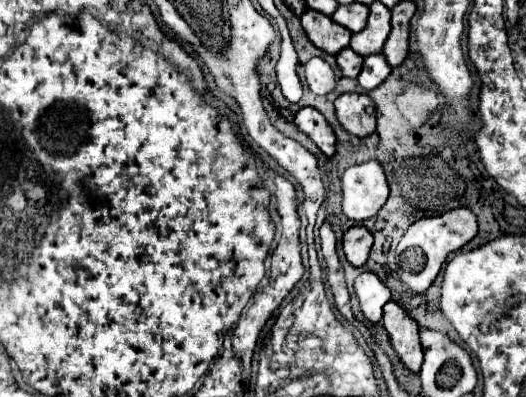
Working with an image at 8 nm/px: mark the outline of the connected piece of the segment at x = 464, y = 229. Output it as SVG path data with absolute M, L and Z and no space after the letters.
M453 209L449 213L427 217L415 221L403 235L403 239L397 245L397 273L399 279L413 291L413 293L425 293L431 283L435 281L437 273L441 271L445 259L455 249L461 249L467 241L471 241L477 235L477 217L469 209Z

